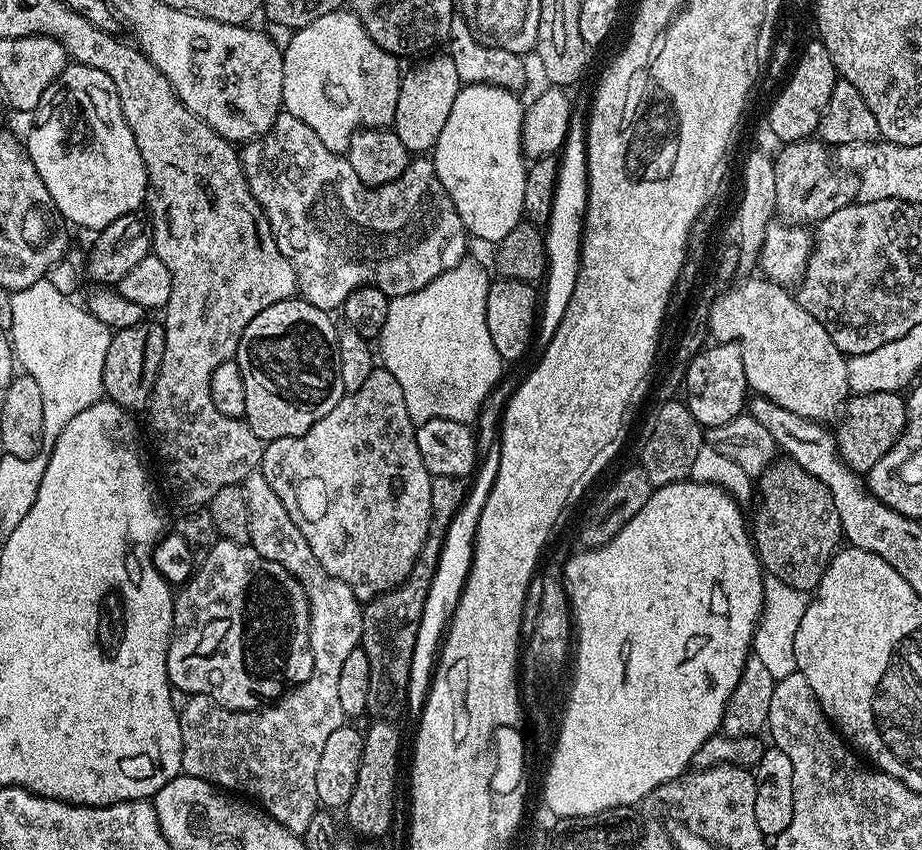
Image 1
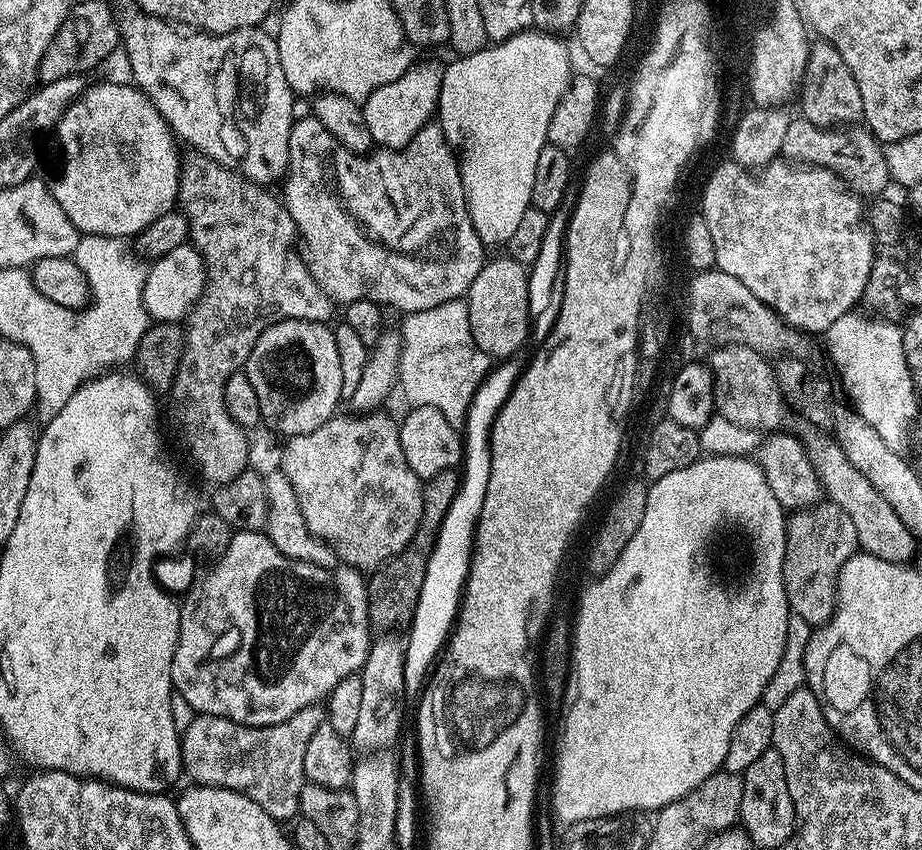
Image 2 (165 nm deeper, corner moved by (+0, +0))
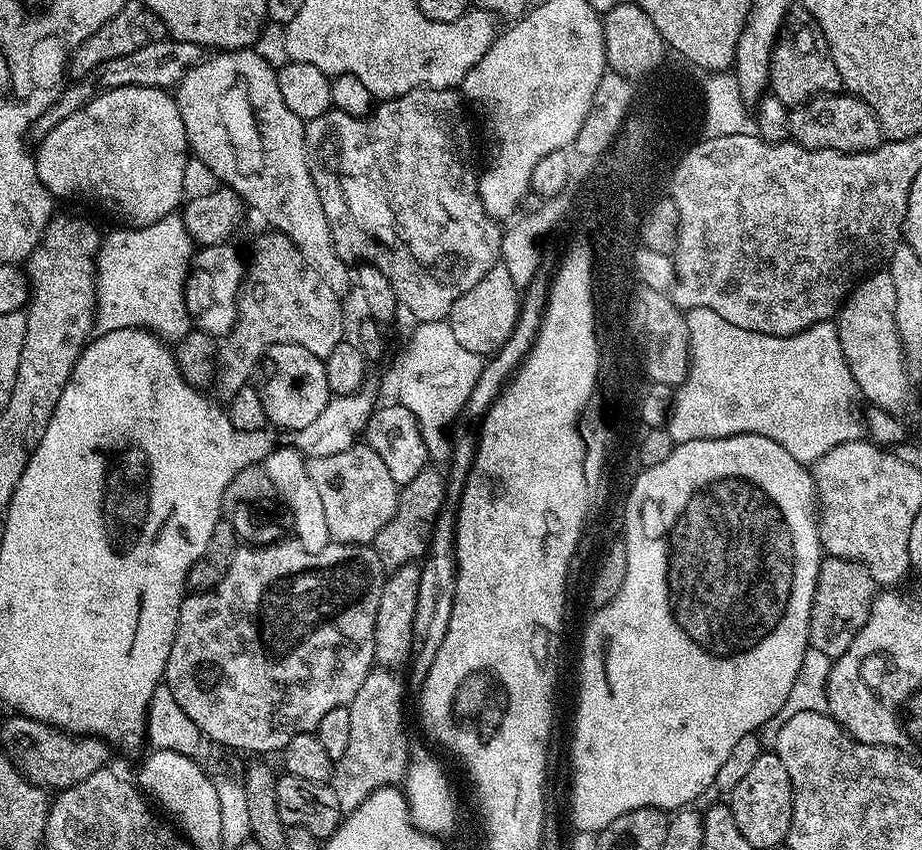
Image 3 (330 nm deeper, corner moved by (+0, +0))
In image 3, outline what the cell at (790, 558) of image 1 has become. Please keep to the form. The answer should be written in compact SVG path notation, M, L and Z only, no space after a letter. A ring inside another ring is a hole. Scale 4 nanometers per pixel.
M825 555L820 561L814 602L810 606L809 645L833 658L846 654L858 630L866 626L872 613L872 602L877 595L878 585L864 564L858 560Z

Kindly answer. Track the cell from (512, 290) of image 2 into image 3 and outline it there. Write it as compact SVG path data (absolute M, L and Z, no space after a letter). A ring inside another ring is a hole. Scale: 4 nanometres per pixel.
M503 266L490 269L486 278L474 282L474 286L470 286L470 290L466 290L466 294L462 294L449 310L446 319L450 330L454 330L454 339L481 358L492 357L504 345L506 338L510 338L520 313L521 299L521 289L510 278L508 269Z

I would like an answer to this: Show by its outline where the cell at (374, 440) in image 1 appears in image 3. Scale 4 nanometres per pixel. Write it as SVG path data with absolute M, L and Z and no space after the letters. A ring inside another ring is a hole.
M357 443L355 448L342 450L342 454L326 454L326 458L308 460L308 473L318 486L326 523L330 525L332 540L338 544L372 544L376 535L394 518L400 488L390 478L386 462L367 443Z

